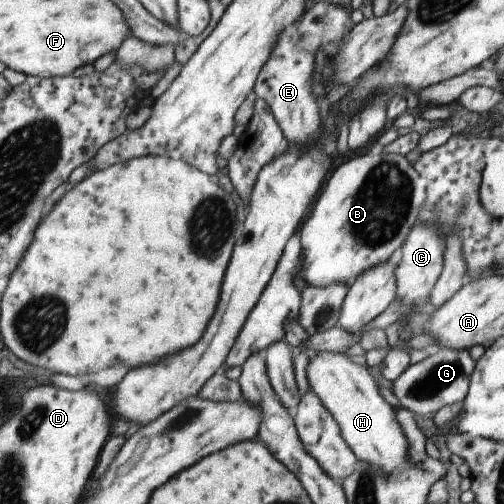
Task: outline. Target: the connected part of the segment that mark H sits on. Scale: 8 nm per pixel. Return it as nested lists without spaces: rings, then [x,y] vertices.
[[[319,351],[309,356],[306,378],[309,388],[339,424],[344,441],[357,461],[373,464],[385,475],[396,475],[404,467],[409,460],[405,438],[398,428],[391,406],[381,397],[369,369],[361,360],[353,364],[348,355]]]

